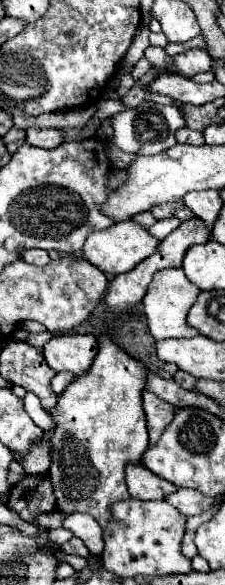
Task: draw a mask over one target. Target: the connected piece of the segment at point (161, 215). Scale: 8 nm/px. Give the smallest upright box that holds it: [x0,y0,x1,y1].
[151,199,185,221]

